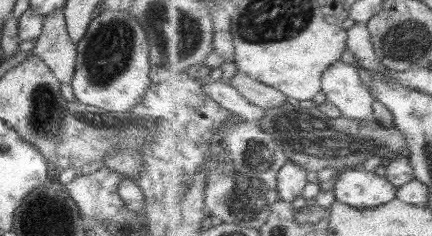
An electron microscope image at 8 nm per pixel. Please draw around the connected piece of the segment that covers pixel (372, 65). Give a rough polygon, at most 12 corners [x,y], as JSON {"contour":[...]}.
{"contour":[[366,23],[348,30],[348,50],[369,73],[385,73]]}

